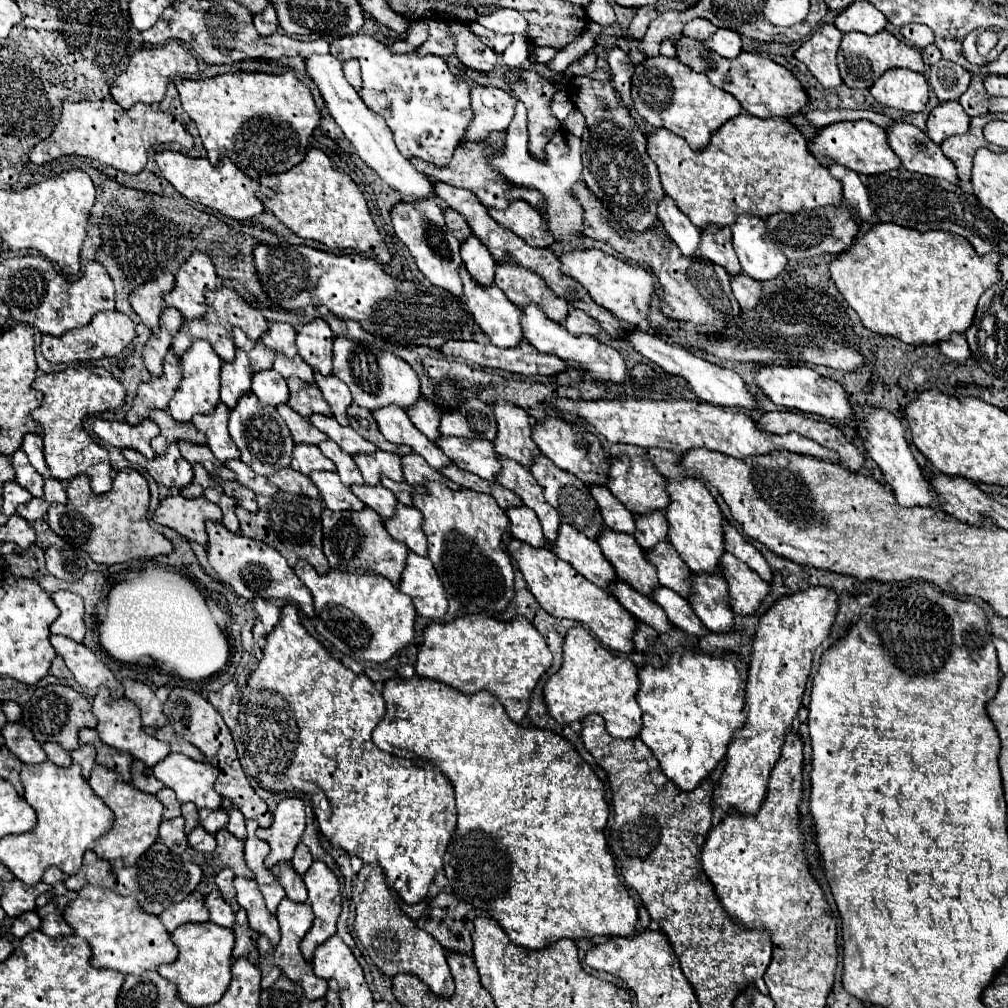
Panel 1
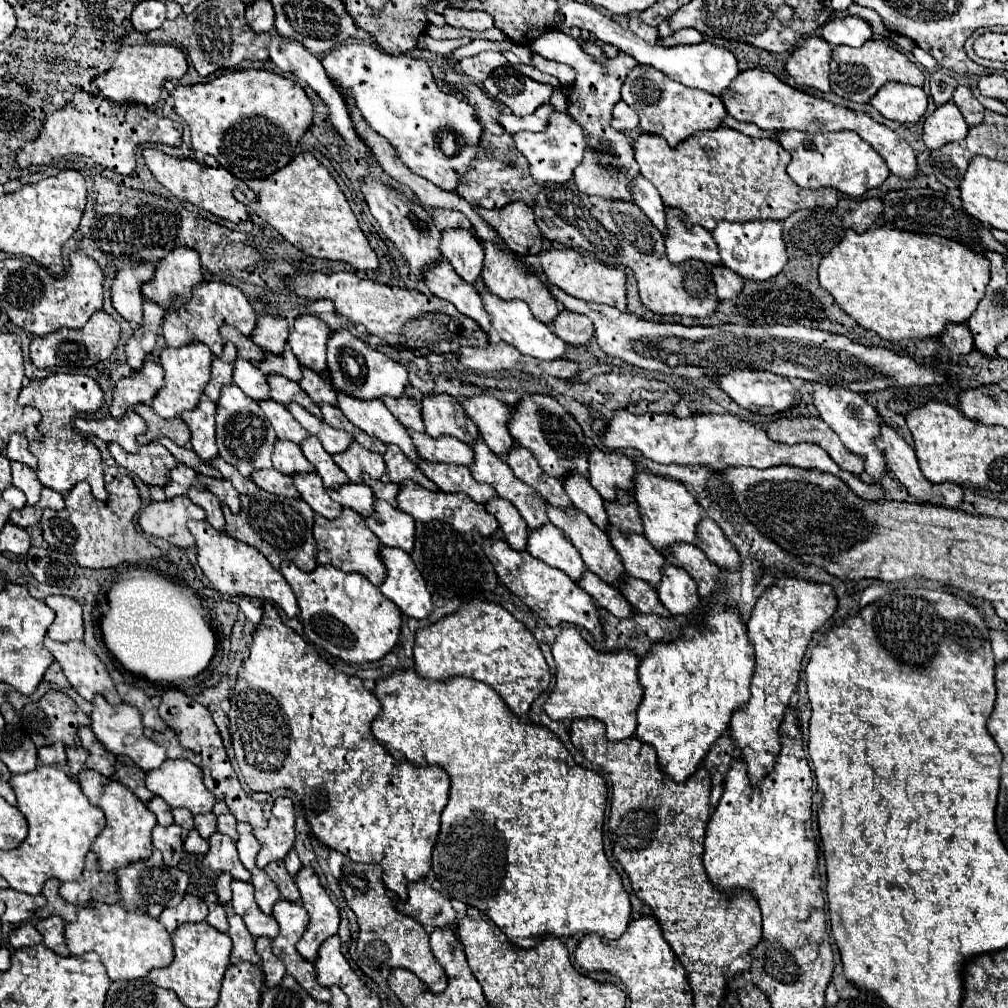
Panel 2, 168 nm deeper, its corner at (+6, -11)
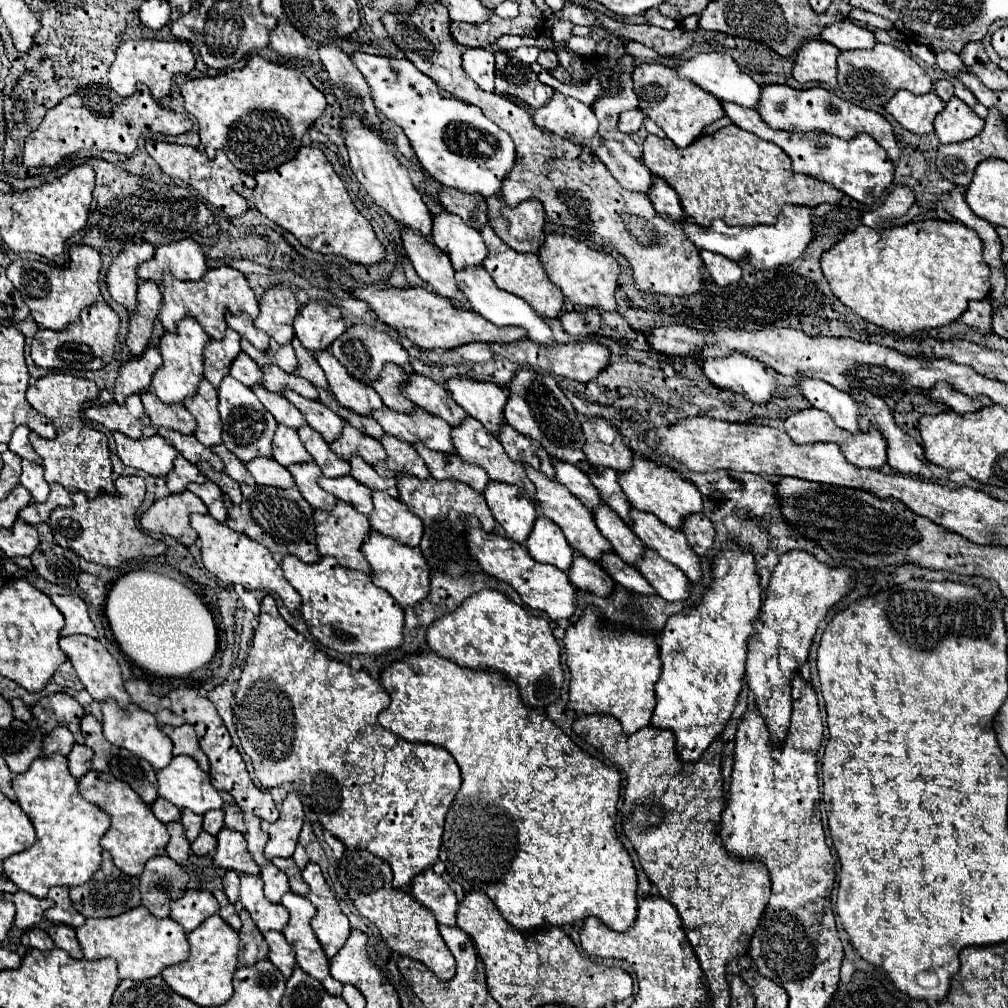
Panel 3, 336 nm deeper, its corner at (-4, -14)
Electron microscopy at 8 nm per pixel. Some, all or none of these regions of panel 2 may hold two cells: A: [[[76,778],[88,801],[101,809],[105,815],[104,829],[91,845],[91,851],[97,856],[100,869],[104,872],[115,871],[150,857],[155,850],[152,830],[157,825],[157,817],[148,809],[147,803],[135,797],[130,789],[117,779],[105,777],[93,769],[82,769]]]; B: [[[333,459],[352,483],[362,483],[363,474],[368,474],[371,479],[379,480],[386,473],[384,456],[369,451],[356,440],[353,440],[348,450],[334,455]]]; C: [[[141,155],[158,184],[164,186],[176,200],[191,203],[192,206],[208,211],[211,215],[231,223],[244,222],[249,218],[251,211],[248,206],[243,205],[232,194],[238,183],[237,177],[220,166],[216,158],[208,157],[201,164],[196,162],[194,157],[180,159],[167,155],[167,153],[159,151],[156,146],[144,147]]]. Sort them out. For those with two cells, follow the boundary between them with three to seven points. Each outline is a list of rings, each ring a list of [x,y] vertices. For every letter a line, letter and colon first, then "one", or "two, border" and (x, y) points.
A: one
B: one
C: one

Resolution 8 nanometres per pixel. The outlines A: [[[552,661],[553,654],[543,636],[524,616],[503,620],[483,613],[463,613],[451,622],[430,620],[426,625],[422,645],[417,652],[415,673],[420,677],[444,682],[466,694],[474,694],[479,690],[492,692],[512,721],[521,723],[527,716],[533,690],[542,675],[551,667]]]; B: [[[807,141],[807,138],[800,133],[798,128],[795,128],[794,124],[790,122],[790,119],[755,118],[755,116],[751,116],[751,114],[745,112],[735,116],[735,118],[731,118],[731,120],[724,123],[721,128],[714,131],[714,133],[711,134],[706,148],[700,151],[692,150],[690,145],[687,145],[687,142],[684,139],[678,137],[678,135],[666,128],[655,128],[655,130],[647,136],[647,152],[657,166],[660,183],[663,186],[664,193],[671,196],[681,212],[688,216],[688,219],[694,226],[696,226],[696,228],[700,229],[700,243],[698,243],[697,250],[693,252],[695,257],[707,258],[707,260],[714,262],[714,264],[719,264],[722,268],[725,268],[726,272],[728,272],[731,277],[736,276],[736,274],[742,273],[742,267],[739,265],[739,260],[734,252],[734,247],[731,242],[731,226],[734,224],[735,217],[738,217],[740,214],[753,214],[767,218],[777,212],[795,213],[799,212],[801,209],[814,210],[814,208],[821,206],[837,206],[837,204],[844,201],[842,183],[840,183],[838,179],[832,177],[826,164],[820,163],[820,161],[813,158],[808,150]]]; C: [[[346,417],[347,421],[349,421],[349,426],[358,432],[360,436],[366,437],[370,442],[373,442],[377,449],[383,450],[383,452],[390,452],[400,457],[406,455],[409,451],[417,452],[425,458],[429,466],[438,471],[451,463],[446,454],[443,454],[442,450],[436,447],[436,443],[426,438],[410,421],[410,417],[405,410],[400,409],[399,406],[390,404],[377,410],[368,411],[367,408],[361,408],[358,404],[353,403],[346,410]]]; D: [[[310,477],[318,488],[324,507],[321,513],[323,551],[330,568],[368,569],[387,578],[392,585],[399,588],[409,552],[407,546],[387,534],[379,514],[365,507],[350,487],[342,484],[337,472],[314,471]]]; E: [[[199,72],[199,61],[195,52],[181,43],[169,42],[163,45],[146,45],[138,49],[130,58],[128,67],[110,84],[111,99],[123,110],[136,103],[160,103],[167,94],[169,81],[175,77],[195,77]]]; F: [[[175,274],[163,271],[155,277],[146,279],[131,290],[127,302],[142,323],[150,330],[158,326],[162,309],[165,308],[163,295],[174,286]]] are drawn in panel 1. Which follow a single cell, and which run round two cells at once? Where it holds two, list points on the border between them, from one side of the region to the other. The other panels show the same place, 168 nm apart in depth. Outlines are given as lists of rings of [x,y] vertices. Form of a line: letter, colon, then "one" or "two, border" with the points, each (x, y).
A: one
B: two, border (730, 227), (720, 227), (710, 223), (700, 229)
C: two, border (371, 411), (374, 423), (389, 441), (407, 446), (411, 450)
D: two, border (364, 507), (360, 510), (348, 509), (340, 511), (335, 511), (328, 507), (324, 508)
E: one
F: one

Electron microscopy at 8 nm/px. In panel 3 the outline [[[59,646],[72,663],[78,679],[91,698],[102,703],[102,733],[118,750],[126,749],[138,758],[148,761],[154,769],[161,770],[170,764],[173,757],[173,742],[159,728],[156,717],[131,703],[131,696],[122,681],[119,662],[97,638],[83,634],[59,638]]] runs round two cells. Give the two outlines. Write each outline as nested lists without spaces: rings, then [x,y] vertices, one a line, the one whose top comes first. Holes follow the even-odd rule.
[[[83,634],[61,637],[59,646],[65,652],[67,660],[72,663],[78,679],[84,685],[84,689],[90,693],[91,698],[100,703],[107,698],[115,698],[121,708],[128,708],[131,704],[131,696],[128,695],[125,683],[122,681],[119,662],[97,638]]]
[[[107,698],[102,703],[102,733],[106,740],[118,750],[126,749],[138,758],[148,761],[154,769],[161,770],[170,764],[173,757],[173,742],[166,733],[159,728],[156,717],[142,710],[136,704],[129,704],[128,708],[121,708],[115,698]]]

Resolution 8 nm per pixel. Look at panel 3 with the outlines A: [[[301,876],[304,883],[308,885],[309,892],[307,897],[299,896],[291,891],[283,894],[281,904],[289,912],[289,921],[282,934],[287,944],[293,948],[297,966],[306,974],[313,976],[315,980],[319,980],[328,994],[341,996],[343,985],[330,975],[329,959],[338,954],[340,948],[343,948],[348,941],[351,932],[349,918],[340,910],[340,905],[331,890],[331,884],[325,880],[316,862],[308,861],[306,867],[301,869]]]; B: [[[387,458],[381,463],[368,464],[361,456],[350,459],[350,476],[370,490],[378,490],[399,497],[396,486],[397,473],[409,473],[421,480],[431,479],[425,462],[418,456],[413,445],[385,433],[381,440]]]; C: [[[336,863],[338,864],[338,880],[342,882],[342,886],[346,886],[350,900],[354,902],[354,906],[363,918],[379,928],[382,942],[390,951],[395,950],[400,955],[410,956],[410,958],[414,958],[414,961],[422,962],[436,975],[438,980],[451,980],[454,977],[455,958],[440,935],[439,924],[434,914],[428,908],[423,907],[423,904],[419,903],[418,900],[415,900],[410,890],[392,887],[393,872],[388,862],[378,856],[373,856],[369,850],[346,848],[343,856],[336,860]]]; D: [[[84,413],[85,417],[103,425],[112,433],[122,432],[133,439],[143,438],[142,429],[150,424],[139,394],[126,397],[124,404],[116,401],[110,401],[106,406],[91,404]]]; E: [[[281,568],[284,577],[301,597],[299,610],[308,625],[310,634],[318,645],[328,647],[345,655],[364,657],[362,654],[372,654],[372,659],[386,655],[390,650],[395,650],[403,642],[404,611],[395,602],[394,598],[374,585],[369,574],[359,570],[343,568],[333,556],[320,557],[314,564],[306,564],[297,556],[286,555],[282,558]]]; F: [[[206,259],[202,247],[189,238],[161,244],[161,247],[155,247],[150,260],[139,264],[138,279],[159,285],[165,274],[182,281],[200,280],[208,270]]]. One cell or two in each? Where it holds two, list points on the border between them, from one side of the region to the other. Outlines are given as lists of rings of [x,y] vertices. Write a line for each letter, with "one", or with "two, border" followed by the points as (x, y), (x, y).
A: two, border (307, 897), (316, 910), (310, 920), (311, 928), (328, 959)
B: two, border (372, 466), (383, 476), (395, 477)
C: one
D: one
E: one
F: one

